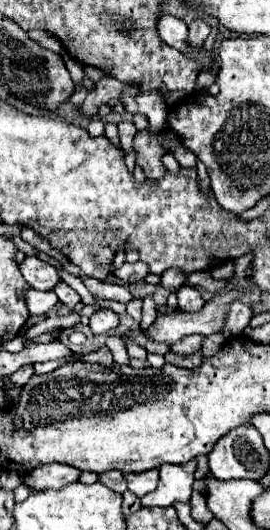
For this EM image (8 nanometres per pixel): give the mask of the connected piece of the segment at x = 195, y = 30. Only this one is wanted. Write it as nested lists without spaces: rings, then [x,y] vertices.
[[[197,19],[192,21],[189,24],[189,35],[188,43],[192,45],[192,47],[202,47],[202,43],[206,41],[206,37],[208,37],[208,33],[210,33],[210,26],[204,19]]]

